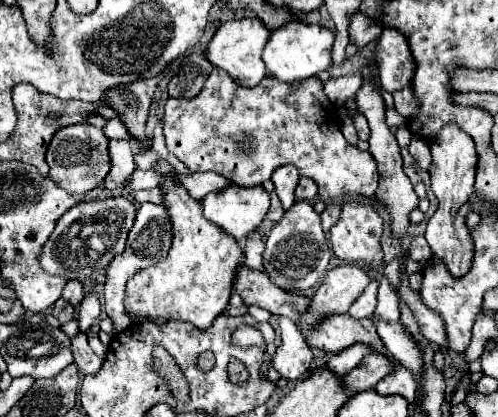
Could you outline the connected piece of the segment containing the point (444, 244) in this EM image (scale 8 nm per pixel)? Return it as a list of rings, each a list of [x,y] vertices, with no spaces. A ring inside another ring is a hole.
[[[456,125],[444,127],[440,131],[440,137],[436,137],[430,143],[430,151],[432,151],[430,181],[432,181],[432,191],[438,197],[438,209],[428,221],[426,241],[434,253],[434,259],[440,259],[452,277],[460,277],[466,275],[468,269],[472,267],[474,243],[466,227],[466,219],[458,215],[458,209],[470,199],[470,195],[474,195],[474,175],[478,157],[474,151],[472,137],[468,137]]]

